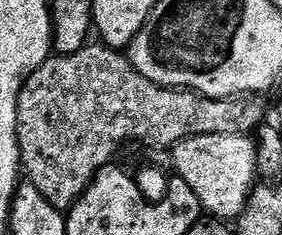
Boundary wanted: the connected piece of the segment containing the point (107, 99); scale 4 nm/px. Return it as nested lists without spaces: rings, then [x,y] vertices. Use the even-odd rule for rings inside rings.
[[[103,42],[89,43],[84,48],[78,50],[77,53],[68,55],[53,54],[48,57],[47,62],[42,66],[38,66],[38,70],[34,70],[34,74],[30,74],[30,78],[22,86],[20,97],[18,98],[18,114],[16,115],[16,133],[18,134],[18,146],[20,147],[20,162],[22,165],[23,175],[26,177],[27,183],[35,186],[42,194],[46,201],[50,202],[50,206],[67,210],[76,203],[78,197],[92,185],[92,179],[96,177],[96,173],[102,168],[109,167],[113,163],[112,160],[116,156],[116,151],[123,146],[127,140],[141,140],[144,146],[151,146],[161,150],[171,149],[173,144],[182,142],[191,136],[205,136],[206,134],[234,134],[235,136],[247,136],[255,133],[259,126],[265,123],[263,99],[260,98],[233,98],[231,100],[215,100],[209,96],[201,96],[199,92],[189,92],[182,88],[159,88],[154,82],[150,82],[150,78],[142,78],[142,74],[138,74],[138,70],[132,65],[131,59],[123,51],[110,48]]]

